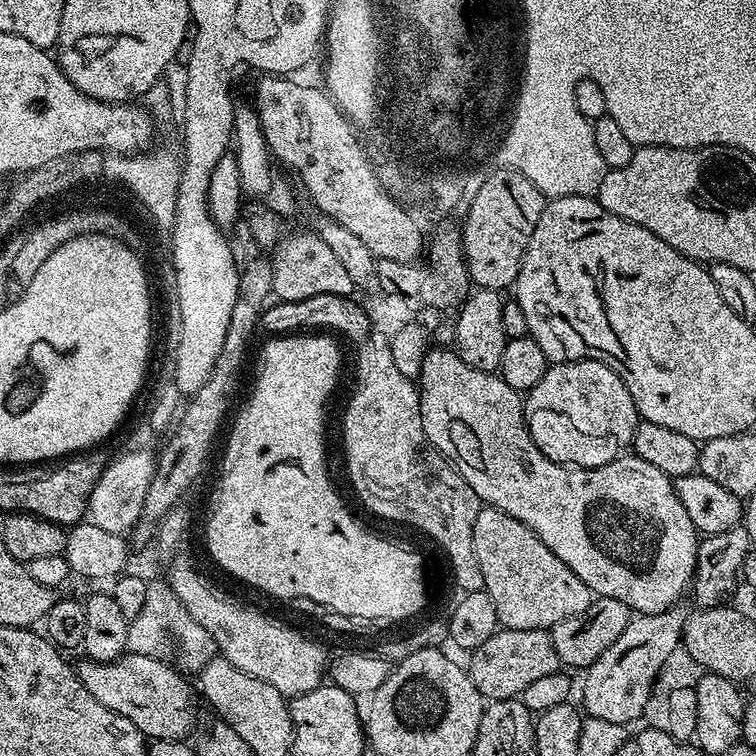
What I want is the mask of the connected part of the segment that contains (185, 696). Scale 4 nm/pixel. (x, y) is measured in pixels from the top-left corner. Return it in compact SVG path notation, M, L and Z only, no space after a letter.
M125 654L110 662L87 658L81 661L75 669L82 686L86 686L86 690L106 706L106 710L114 710L122 714L122 718L130 718L143 736L152 740L179 740L189 735L194 688L184 681L187 679L171 663L163 664L156 656L142 654Z

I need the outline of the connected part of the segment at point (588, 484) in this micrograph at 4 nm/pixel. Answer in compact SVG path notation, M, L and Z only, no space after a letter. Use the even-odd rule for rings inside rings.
M429 347L422 362L418 387L422 426L426 438L450 461L462 479L472 487L476 497L485 505L518 518L518 522L525 524L541 542L550 546L550 550L554 550L554 554L558 554L558 558L562 558L562 562L566 562L566 566L570 566L570 570L574 570L574 574L578 574L578 578L582 578L582 582L586 582L586 586L597 597L618 598L618 602L622 602L627 608L632 609L633 613L641 614L666 611L681 599L680 595L683 592L685 594L689 591L696 572L698 533L694 522L690 522L690 514L686 514L686 506L682 506L682 502L678 498L673 477L662 474L662 470L650 466L650 462L642 462L642 458L638 458L635 454L621 454L615 460L597 468L569 466L546 458L542 454L542 450L538 450L538 446L532 441L528 423L524 421L524 400L521 393L506 386L506 382L500 379L499 375L466 366L466 362L462 362L462 358L456 355L455 351L448 349L447 352L444 348Z

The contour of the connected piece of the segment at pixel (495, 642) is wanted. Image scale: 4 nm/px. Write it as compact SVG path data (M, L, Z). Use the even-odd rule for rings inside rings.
M501 627L493 636L486 638L482 646L471 649L470 656L472 661L466 664L466 671L488 702L519 697L537 678L546 678L546 674L554 674L562 668L552 637L543 628L514 630Z

